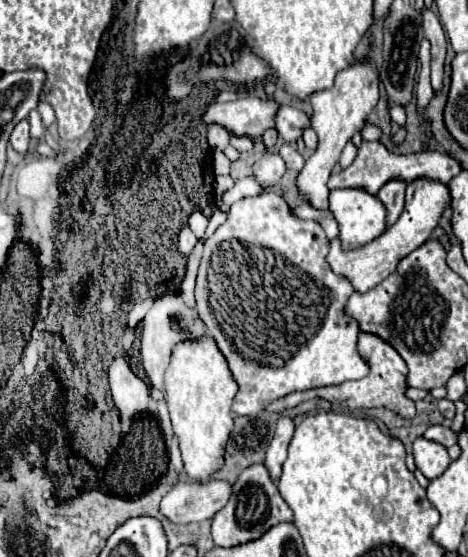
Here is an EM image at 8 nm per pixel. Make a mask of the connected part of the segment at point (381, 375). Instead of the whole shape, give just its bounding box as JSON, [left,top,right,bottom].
[267,333,415,421]

